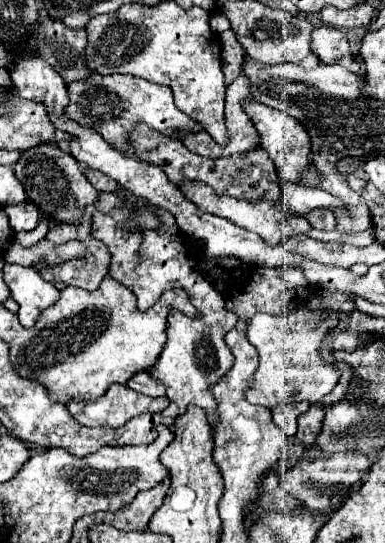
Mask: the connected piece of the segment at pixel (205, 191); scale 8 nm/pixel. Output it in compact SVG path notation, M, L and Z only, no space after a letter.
M185 182L181 192L187 196L187 200L191 200L193 204L197 204L203 212L211 212L211 214L217 214L217 216L223 216L231 222L235 222L237 226L249 230L249 232L255 232L259 234L267 244L279 244L283 242L287 236L291 234L303 234L307 230L311 230L309 222L301 216L291 216L279 208L275 208L271 202L267 200L261 200L261 202L247 202L247 200L237 200L237 198L223 198L223 196L217 196L209 186L205 184L199 184L199 182Z

